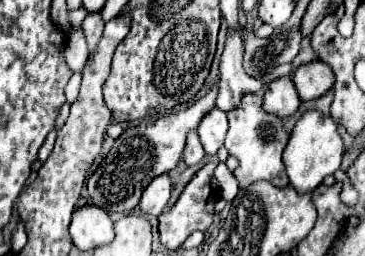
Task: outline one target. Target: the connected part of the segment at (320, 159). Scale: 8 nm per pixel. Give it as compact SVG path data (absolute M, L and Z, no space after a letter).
M320 111L304 113L302 119L292 129L290 141L284 149L284 165L290 177L290 185L302 195L314 191L324 181L324 177L340 169L342 153L344 145L338 135L338 125L334 125L334 121L330 121L330 117L324 117Z

